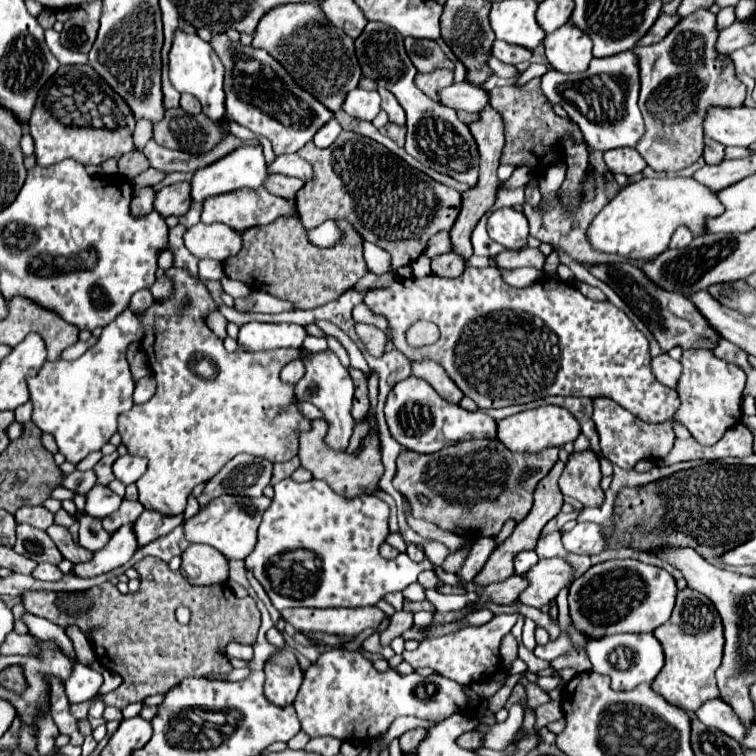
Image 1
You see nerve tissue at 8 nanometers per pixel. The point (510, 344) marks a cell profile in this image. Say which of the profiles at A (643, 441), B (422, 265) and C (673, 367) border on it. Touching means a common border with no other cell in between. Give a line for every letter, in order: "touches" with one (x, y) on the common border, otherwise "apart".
A: touches (630, 411)
B: touches (422, 277)
C: touches (658, 379)

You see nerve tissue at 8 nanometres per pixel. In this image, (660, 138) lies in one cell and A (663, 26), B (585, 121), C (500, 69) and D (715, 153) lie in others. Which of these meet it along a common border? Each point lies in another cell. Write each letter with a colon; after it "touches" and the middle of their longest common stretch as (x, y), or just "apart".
A: touches (661, 39)
B: touches (638, 96)
C: apart
D: touches (703, 146)

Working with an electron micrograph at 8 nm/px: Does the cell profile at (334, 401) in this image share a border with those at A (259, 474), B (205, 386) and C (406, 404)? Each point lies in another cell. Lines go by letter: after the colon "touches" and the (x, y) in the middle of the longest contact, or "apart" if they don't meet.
A: apart
B: touches (295, 393)
C: apart

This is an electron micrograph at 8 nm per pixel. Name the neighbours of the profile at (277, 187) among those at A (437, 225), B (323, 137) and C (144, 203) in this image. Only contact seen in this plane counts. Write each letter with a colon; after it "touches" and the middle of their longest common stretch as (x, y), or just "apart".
A: touches (296, 193)
B: apart
C: apart

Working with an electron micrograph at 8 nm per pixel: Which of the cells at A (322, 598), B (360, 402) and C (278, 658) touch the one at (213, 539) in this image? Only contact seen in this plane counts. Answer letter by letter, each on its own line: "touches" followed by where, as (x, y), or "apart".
A: touches (257, 530)
B: apart
C: apart

